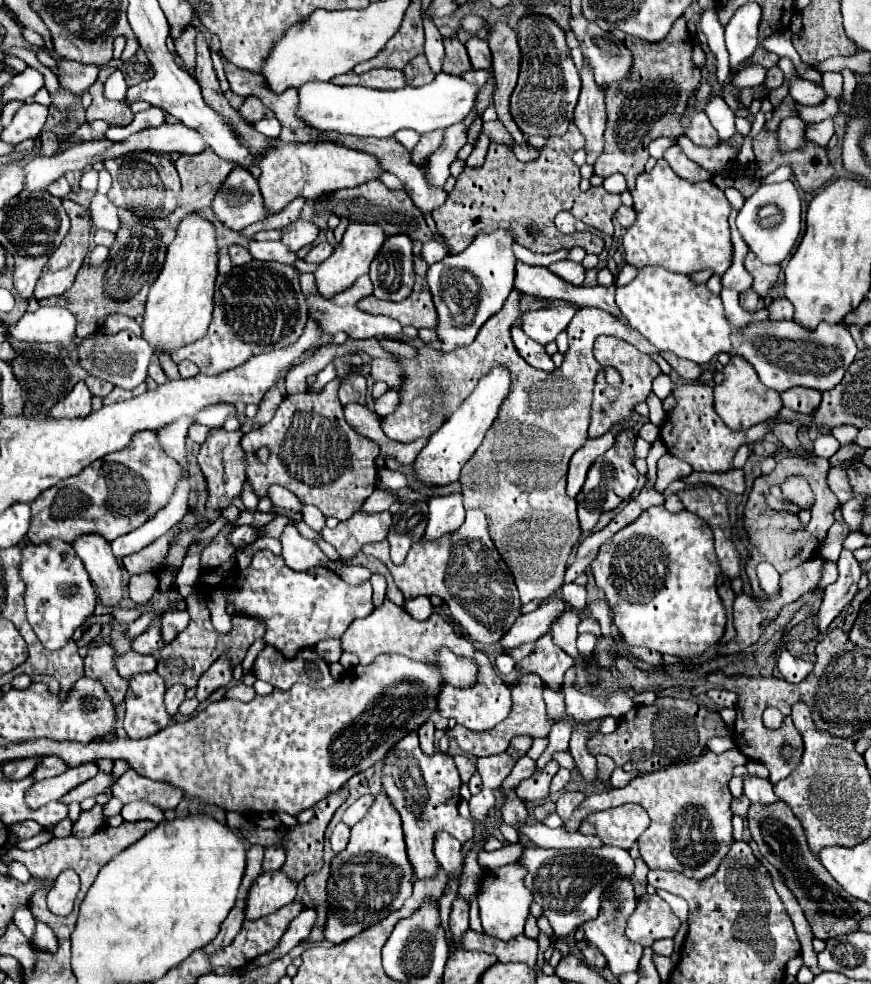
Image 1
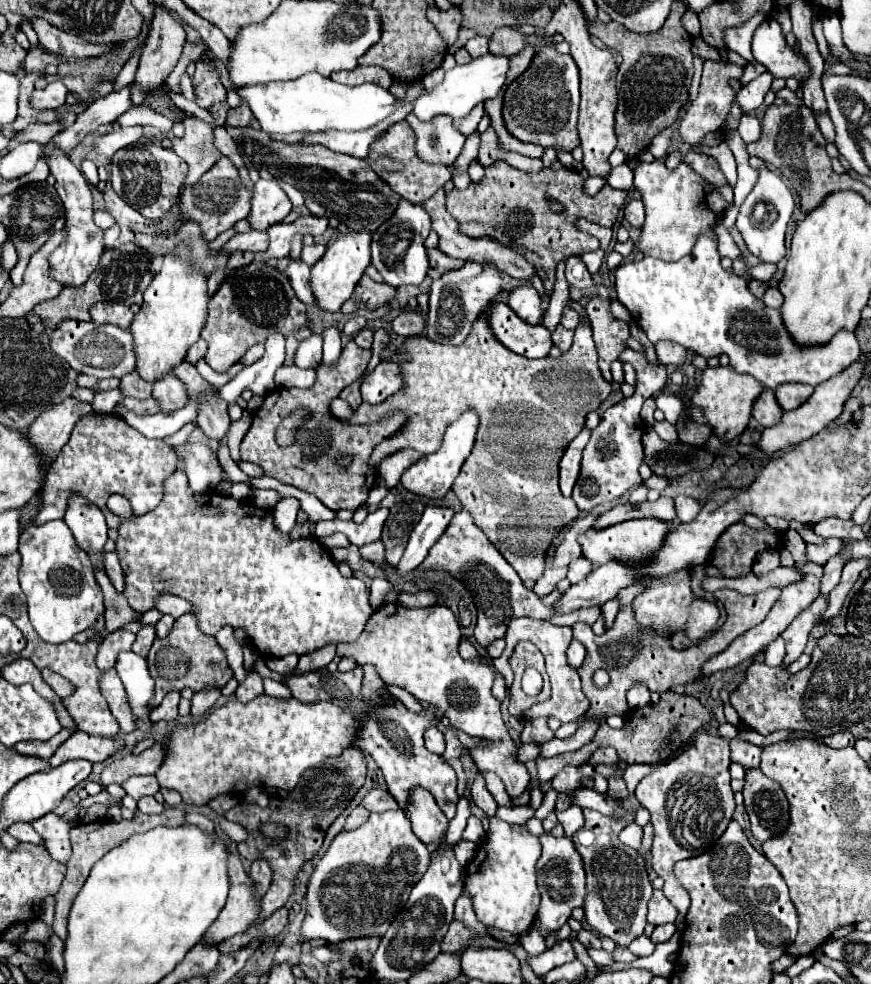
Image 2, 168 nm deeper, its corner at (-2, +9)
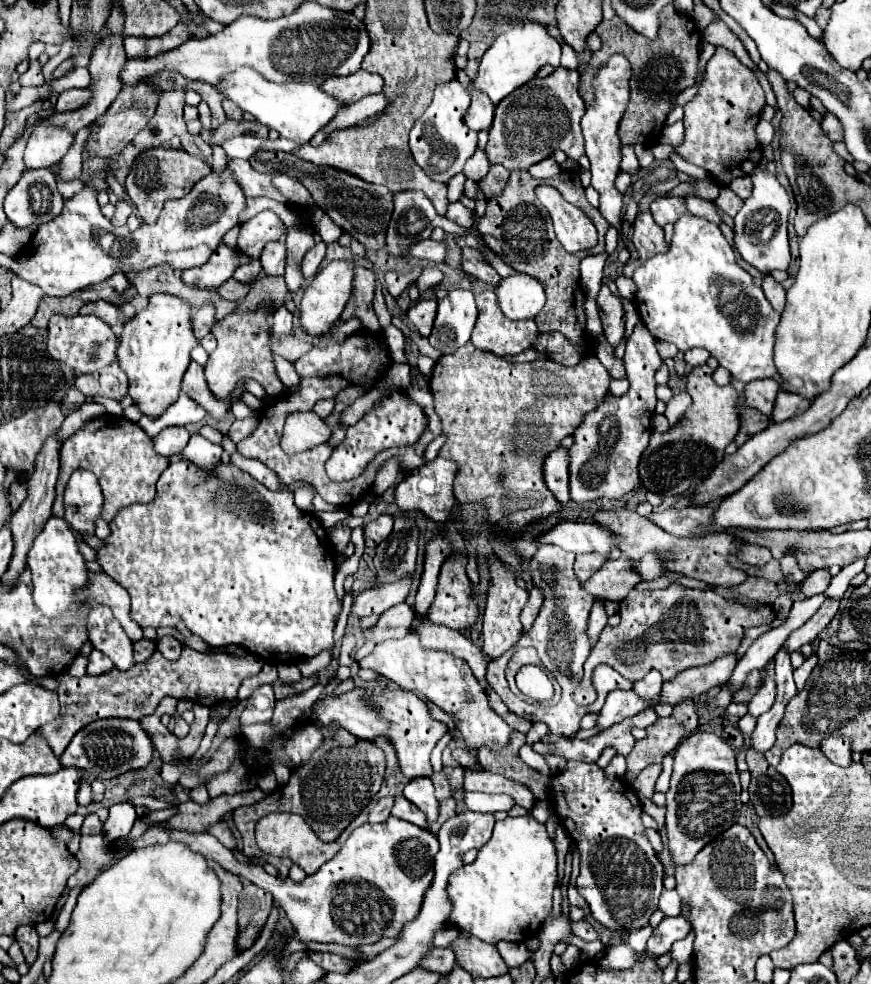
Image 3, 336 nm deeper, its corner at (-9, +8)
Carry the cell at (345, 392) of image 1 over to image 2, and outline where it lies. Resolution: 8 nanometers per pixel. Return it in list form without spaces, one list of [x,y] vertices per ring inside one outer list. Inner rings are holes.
[[[357,379],[355,383],[351,383],[349,387],[345,387],[341,391],[341,399],[345,399],[353,409],[357,409],[361,405],[361,393],[359,393],[359,385],[361,385],[361,379]]]

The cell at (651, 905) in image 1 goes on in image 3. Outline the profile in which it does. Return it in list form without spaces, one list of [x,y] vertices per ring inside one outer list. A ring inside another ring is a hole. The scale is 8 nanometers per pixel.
[[[664,890],[660,896],[660,906],[658,906],[666,916],[676,916],[682,912],[680,906],[680,896],[676,890]]]

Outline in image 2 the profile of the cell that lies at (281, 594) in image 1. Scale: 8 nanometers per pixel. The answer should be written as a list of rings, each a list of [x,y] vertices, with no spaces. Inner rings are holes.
[[[175,471],[167,481],[165,481],[165,495],[163,495],[163,501],[149,513],[141,515],[141,517],[131,517],[131,511],[129,511],[129,501],[121,495],[113,495],[109,499],[109,505],[107,505],[113,513],[117,513],[123,523],[119,527],[119,539],[117,539],[117,555],[121,559],[121,565],[123,565],[123,571],[125,571],[125,581],[127,581],[127,587],[123,591],[123,595],[127,597],[129,605],[139,611],[139,613],[145,613],[149,609],[155,607],[155,599],[157,595],[161,593],[173,593],[173,595],[179,595],[187,601],[191,601],[195,605],[195,617],[201,625],[201,631],[207,633],[207,635],[215,635],[223,625],[231,625],[233,629],[241,627],[247,631],[247,635],[253,639],[255,647],[265,653],[265,655],[273,655],[273,657],[285,657],[289,653],[295,653],[295,655],[303,655],[303,653],[309,653],[309,651],[315,651],[319,647],[323,647],[325,643],[333,641],[333,643],[339,643],[339,641],[353,641],[359,637],[359,633],[363,631],[367,619],[371,617],[373,609],[369,605],[369,591],[367,591],[367,585],[357,579],[357,577],[351,577],[351,579],[345,579],[331,553],[315,539],[315,537],[305,537],[305,539],[297,539],[297,541],[291,541],[287,533],[281,533],[279,529],[275,529],[273,525],[273,511],[271,509],[257,509],[255,505],[249,505],[249,503],[237,503],[235,499],[231,497],[223,497],[215,491],[209,491],[207,497],[205,493],[193,493],[187,485],[187,475],[181,473],[181,471]]]

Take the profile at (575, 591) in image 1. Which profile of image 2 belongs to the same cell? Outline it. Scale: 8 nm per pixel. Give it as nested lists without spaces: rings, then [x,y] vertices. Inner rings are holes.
[[[579,557],[579,559],[575,559],[575,561],[569,563],[567,579],[569,579],[571,583],[579,583],[579,581],[583,581],[583,579],[589,575],[591,569],[593,569],[593,565],[591,565],[585,557]]]

